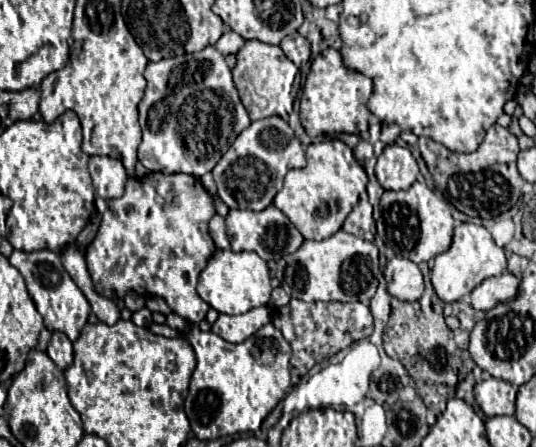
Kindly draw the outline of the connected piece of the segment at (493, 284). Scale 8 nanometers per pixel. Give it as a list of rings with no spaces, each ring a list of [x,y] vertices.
[[[504,272],[502,276],[496,278],[486,278],[480,286],[476,286],[470,294],[470,304],[474,310],[490,310],[494,308],[498,302],[506,302],[510,298],[516,296],[520,286],[520,280],[510,274]]]

